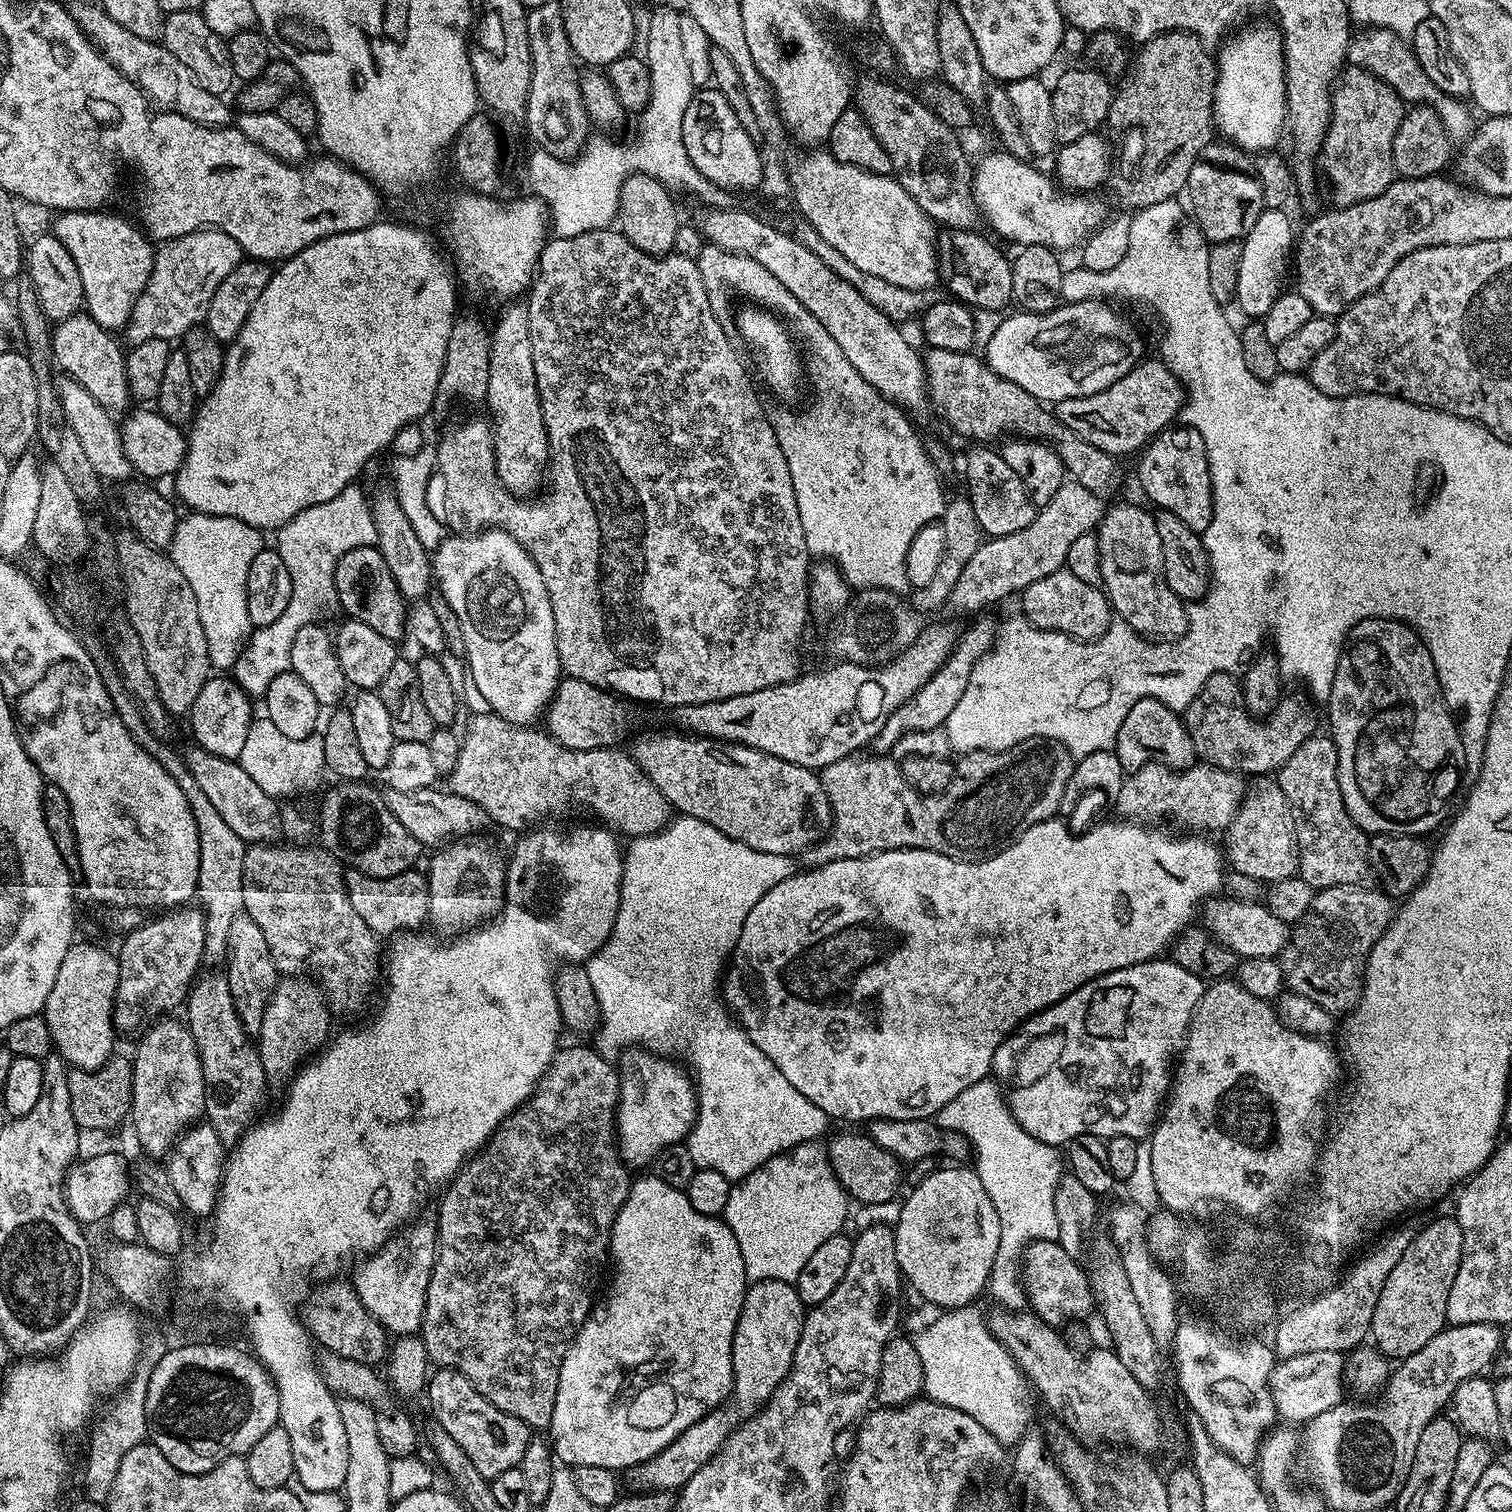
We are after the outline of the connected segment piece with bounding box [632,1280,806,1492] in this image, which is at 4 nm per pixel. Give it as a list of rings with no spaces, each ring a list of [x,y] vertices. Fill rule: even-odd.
[[[787,1280],[756,1282],[744,1294],[744,1309],[736,1320],[732,1343],[732,1378],[734,1387],[730,1398],[694,1426],[682,1430],[664,1448],[653,1451],[649,1460],[632,1468],[632,1480],[644,1490],[676,1492],[684,1487],[714,1454],[727,1442],[729,1436],[748,1419],[755,1416],[771,1398],[774,1390],[786,1378],[792,1365],[794,1350],[798,1346],[800,1331],[804,1325],[806,1305],[800,1301],[795,1287]]]

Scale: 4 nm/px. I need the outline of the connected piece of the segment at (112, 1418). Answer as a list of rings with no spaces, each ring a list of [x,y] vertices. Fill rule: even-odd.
[[[141,1359],[127,1381],[128,1392],[124,1392],[108,1408],[108,1413],[91,1425],[92,1437],[88,1440],[88,1461],[84,1464],[83,1499],[107,1505],[110,1490],[114,1490],[114,1478],[118,1478],[118,1466],[122,1466],[122,1458],[134,1446],[148,1440],[148,1423],[146,1422],[146,1394],[148,1379],[152,1373],[153,1361]]]

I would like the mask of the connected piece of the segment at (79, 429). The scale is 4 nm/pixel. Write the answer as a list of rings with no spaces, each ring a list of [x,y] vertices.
[[[59,375],[54,391],[59,398],[62,406],[63,416],[66,418],[67,425],[74,430],[78,442],[82,445],[82,450],[89,459],[91,468],[99,474],[102,480],[126,480],[134,474],[132,463],[126,458],[125,451],[122,450],[119,425],[107,408],[102,407],[89,392],[82,387],[77,380],[70,379],[66,375]]]

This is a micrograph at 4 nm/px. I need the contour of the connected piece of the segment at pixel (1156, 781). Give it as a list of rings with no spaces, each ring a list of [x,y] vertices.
[[[1161,761],[1143,764],[1139,770],[1129,773],[1118,790],[1114,810],[1123,819],[1151,820],[1150,818],[1176,818],[1177,822],[1192,832],[1211,832],[1210,830],[1225,831],[1240,808],[1241,802],[1247,795],[1245,779],[1236,772],[1229,772],[1227,768],[1218,767],[1211,762],[1197,762],[1188,768],[1177,769]]]

